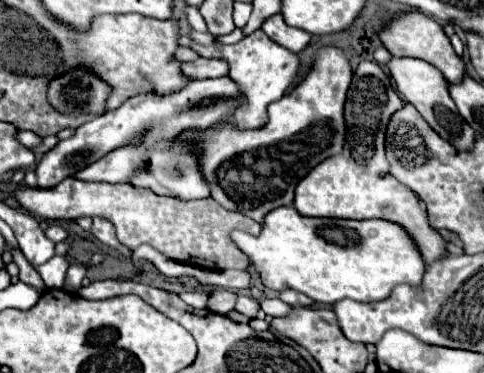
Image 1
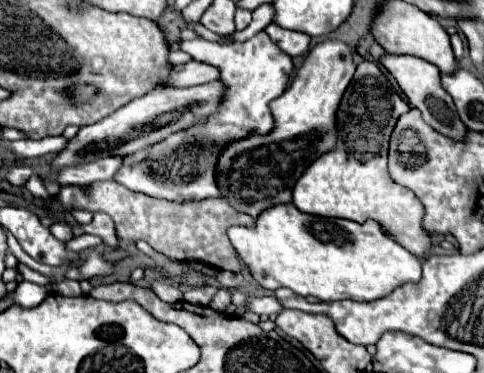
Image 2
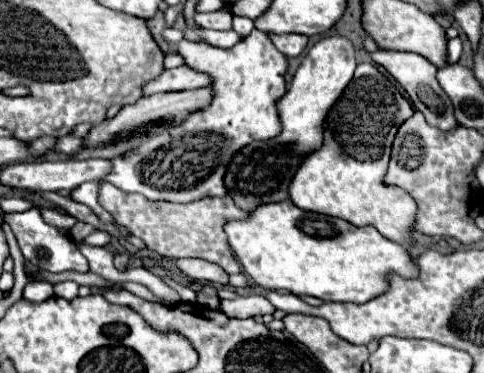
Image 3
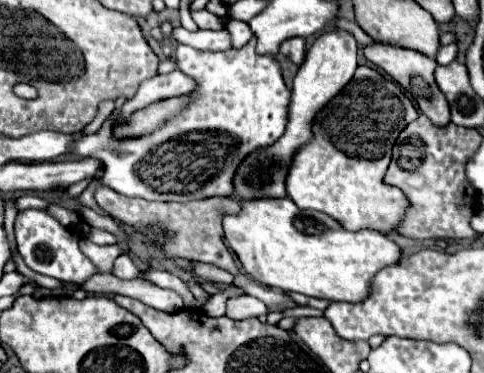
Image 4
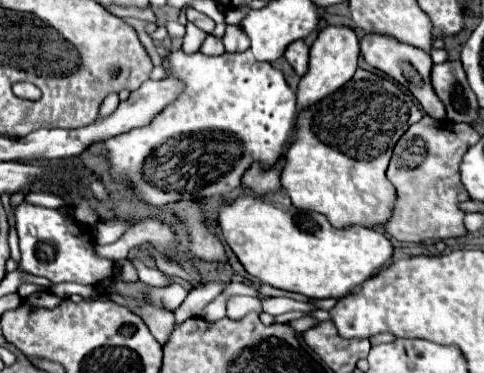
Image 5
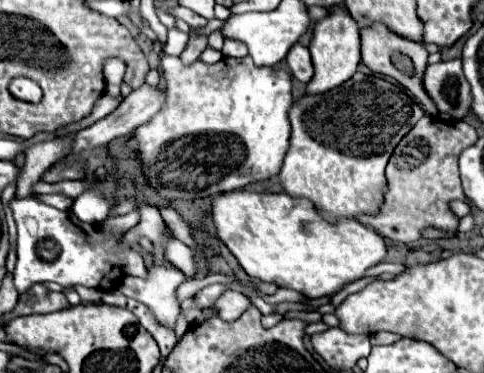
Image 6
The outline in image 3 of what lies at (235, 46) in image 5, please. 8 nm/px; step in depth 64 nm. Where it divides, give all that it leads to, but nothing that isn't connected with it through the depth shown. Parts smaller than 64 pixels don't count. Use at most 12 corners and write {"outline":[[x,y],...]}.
{"outline":[[234,16],[234,30],[248,36],[254,22],[246,16]]}

